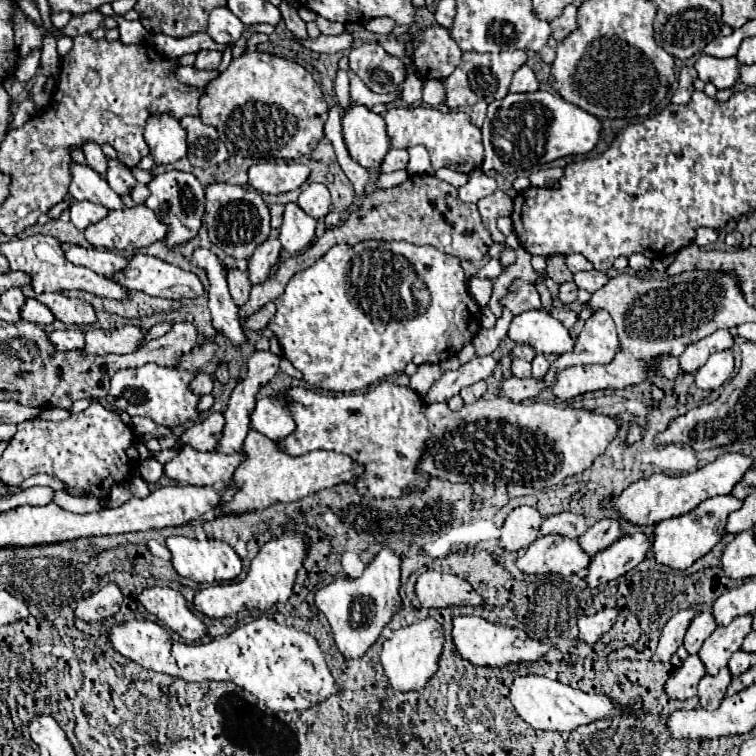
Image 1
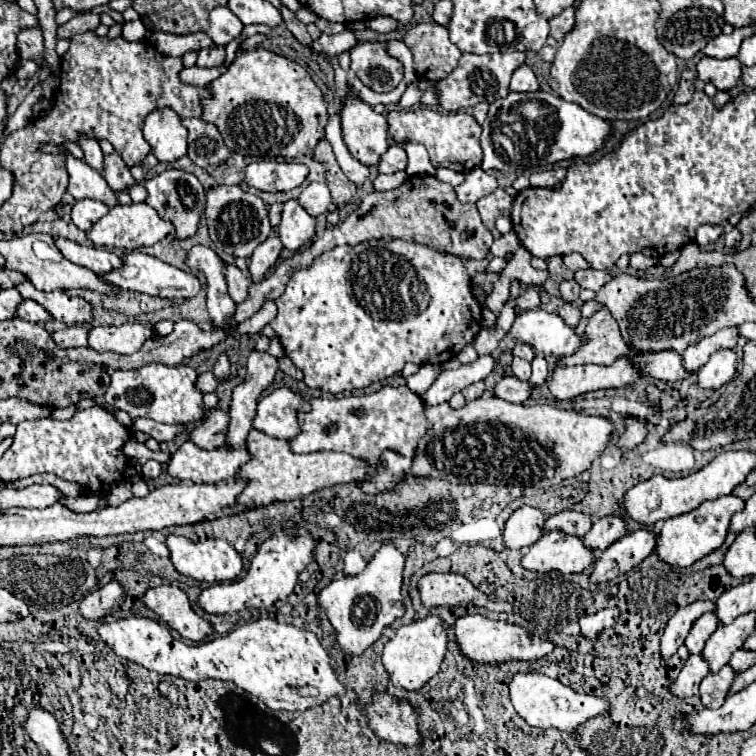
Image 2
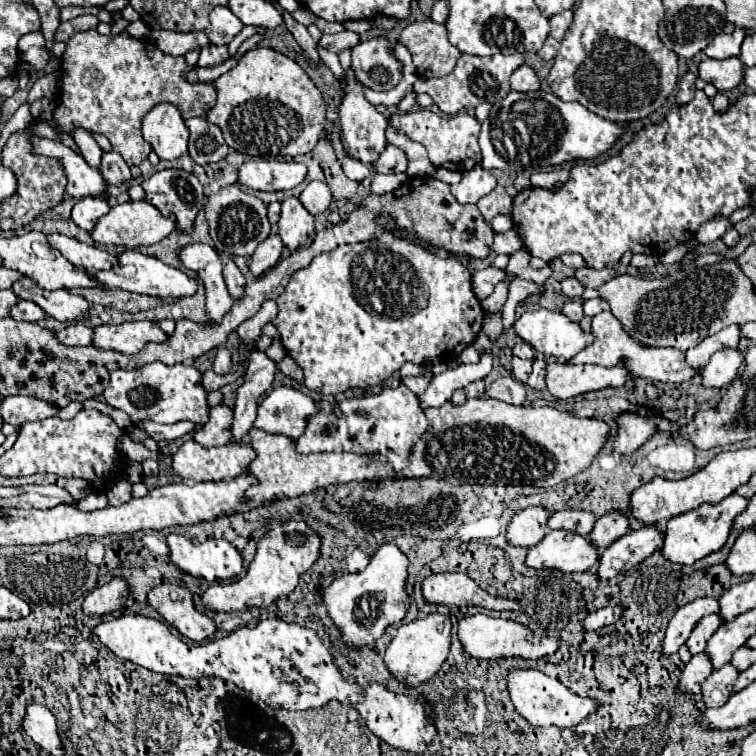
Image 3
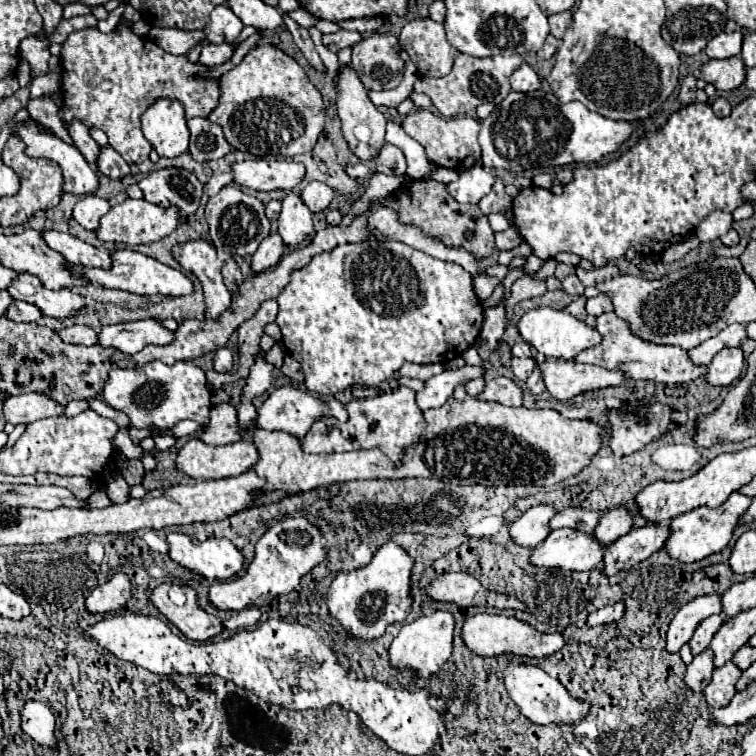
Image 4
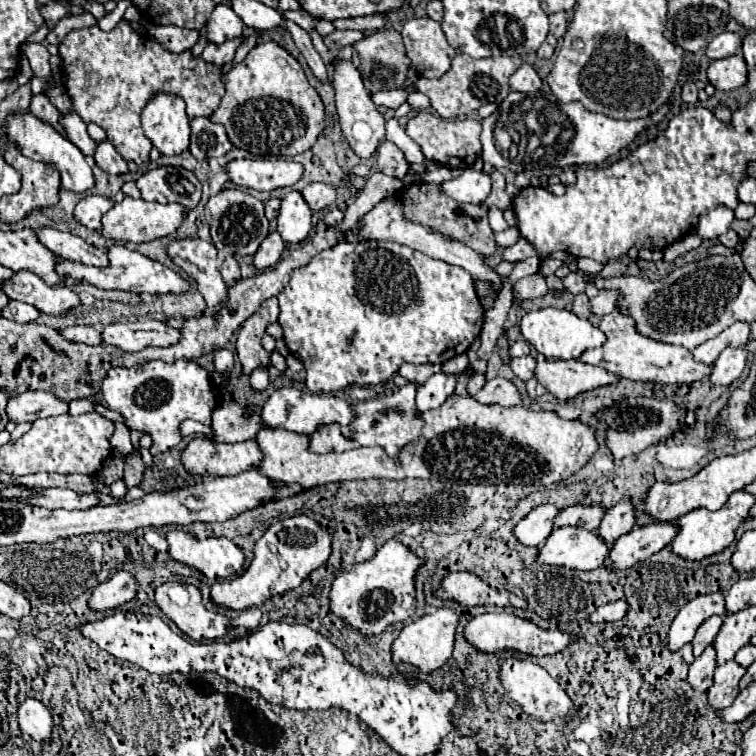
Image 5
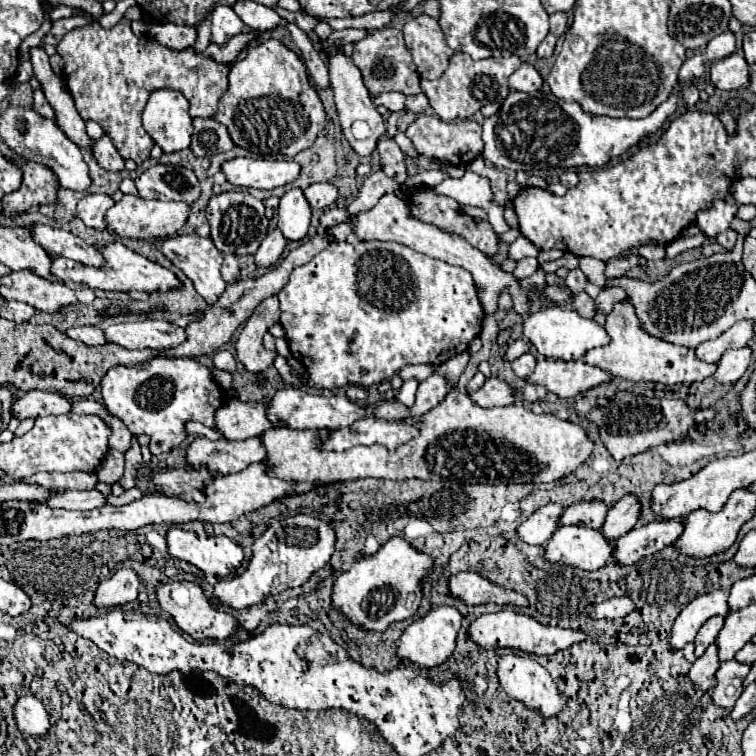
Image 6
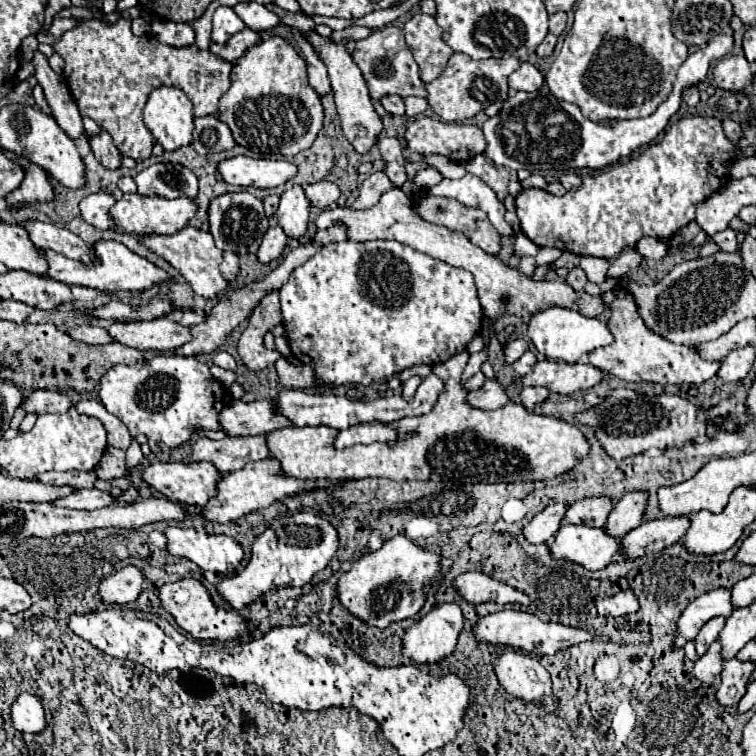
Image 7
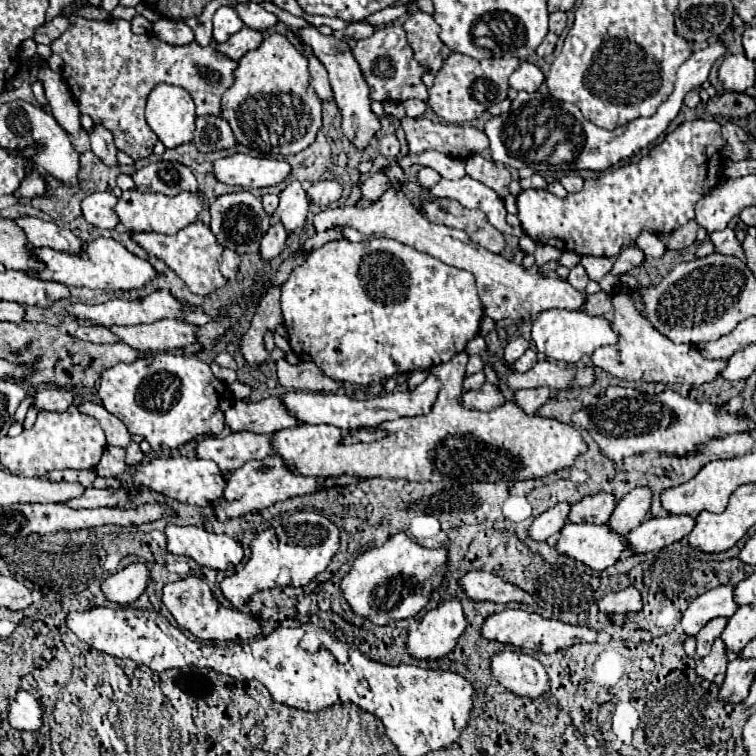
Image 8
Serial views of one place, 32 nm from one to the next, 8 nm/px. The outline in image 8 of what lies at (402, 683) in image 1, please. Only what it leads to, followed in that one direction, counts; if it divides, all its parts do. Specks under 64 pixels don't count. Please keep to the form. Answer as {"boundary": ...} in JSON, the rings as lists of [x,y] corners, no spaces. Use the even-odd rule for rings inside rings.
{"boundary":[[[458,598],[428,610],[418,628],[408,632],[408,654],[414,658],[440,658],[456,646],[466,630],[466,616]]]}

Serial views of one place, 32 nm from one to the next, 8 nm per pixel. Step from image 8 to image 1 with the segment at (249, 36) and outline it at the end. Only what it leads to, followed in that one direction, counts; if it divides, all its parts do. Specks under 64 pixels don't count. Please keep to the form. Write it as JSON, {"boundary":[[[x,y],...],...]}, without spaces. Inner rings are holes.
{"boundary":[[[204,50],[196,54],[196,68],[204,68],[204,70],[214,70],[218,68],[222,62],[222,52],[220,50]]]}

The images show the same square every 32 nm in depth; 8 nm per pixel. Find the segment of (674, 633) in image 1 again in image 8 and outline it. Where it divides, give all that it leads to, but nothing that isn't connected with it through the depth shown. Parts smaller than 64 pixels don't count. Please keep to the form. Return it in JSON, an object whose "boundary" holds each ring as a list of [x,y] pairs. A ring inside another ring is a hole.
{"boundary":[[[720,586],[700,594],[684,612],[680,624],[684,628],[684,634],[696,636],[706,622],[720,616],[732,618],[736,610],[738,610],[738,604],[734,600],[734,586]]]}

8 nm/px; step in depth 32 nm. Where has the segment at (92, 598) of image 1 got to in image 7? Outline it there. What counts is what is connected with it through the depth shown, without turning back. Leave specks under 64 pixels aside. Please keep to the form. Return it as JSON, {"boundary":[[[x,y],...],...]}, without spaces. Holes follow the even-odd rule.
{"boundary":[[[126,566],[100,584],[100,596],[106,604],[128,604],[134,602],[144,588],[144,572],[138,566]]]}

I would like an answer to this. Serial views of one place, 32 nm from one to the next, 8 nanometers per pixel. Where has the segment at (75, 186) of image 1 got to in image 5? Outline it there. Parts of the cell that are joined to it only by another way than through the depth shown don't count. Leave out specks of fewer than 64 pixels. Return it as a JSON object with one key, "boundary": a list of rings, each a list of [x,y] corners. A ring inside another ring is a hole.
{"boundary":[[[10,112],[2,124],[2,134],[8,140],[16,140],[16,144],[20,144],[20,152],[24,152],[24,156],[32,158],[32,160],[40,160],[46,164],[56,166],[56,170],[60,172],[60,180],[62,180],[62,188],[64,190],[72,190],[72,192],[88,192],[94,186],[94,176],[92,170],[84,158],[84,154],[80,152],[80,148],[76,148],[66,136],[62,136],[52,124],[42,122],[38,116],[34,116],[32,112]]]}

